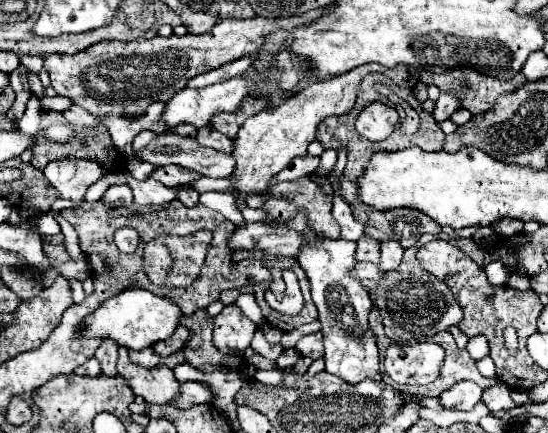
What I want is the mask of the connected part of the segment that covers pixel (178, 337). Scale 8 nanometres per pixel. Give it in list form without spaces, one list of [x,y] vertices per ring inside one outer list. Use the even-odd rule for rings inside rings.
[[[179,325],[179,329],[175,329],[175,333],[173,333],[167,341],[157,341],[157,343],[153,345],[153,349],[155,349],[161,357],[167,357],[167,355],[173,355],[173,353],[181,351],[181,349],[185,347],[187,339],[189,339],[189,329],[183,327],[183,325]]]

